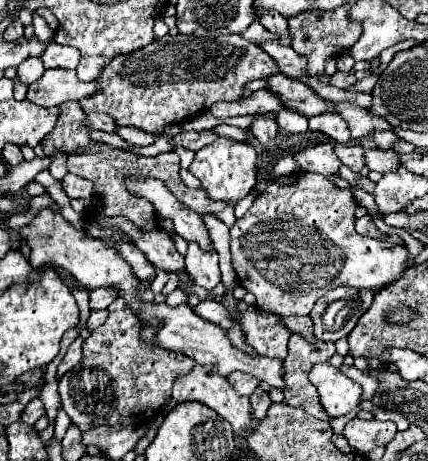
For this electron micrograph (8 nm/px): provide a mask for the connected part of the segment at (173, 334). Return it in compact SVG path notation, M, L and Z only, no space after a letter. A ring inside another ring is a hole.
M156 304L156 306L144 306L144 318L148 318L148 322L156 322L156 318L164 318L164 326L160 330L160 334L156 334L156 340L162 348L168 348L172 352L182 352L190 358L194 358L196 362L204 362L204 364L214 364L218 368L218 372L222 376L228 376L236 370L240 372L248 372L248 374L256 374L256 378L260 378L262 382L270 384L272 388L284 390L284 362L278 358L266 358L266 356L250 356L244 350L238 350L236 346L232 346L228 332L204 318L200 318L192 308L180 304L176 308L168 306L168 304Z

